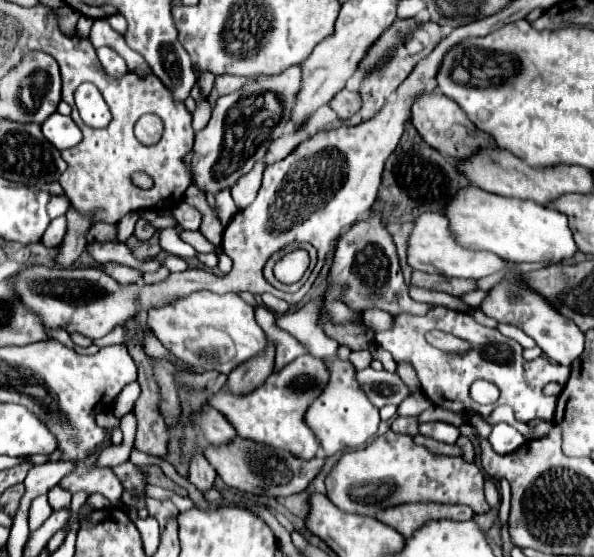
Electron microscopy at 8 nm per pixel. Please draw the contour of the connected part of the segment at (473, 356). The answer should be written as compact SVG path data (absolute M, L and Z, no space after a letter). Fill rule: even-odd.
M444 306L432 308L426 316L414 316L408 312L396 314L394 316L394 324L388 330L376 332L374 334L374 342L378 346L382 346L384 350L388 350L392 354L392 358L396 362L408 362L414 366L420 384L422 384L422 392L430 398L432 404L440 404L444 406L446 400L460 404L460 410L476 410L482 416L490 416L492 410L500 404L508 404L514 408L514 416L520 422L532 422L532 420L550 420L554 416L554 408L556 408L556 398L548 398L542 394L542 388L548 382L558 382L558 380L568 380L570 376L570 368L568 366L558 366L552 364L548 358L540 356L532 362L522 358L522 346L512 340L502 336L498 330L494 328L484 328L480 326L470 314L460 312L460 310L450 310ZM430 330L442 330L448 332L456 338L462 338L466 342L470 342L470 350L464 354L456 354L456 352L442 352L434 346L430 346L424 338L426 332ZM476 378L486 378L492 384L496 384L500 388L500 398L498 402L490 404L490 406L480 406L476 404L468 390L470 384Z

